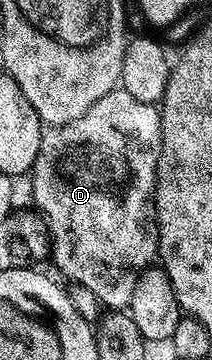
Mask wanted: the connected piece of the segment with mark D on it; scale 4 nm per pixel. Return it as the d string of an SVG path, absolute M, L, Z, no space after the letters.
M122 89L106 93L106 97L94 101L94 105L90 105L90 109L86 109L86 113L82 113L82 117L78 117L78 121L70 121L61 127L48 127L40 136L40 157L34 161L30 172L30 180L32 179L33 201L40 203L45 199L48 202L45 207L42 207L42 214L48 224L48 230L52 238L50 243L51 262L56 262L57 269L73 284L84 285L87 289L90 289L105 308L127 308L141 269L149 266L157 258L160 238L158 237L154 200L156 197L156 170L158 169L158 157L161 149L162 121L160 120L159 106L154 103L134 101L130 97L130 93L126 93Z

